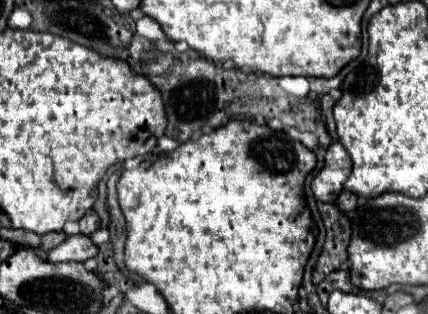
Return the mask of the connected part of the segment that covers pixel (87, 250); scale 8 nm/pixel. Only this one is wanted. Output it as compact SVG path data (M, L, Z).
M68 235L64 243L48 251L48 261L50 263L60 263L60 261L86 261L98 253L96 245L86 237L86 235Z

